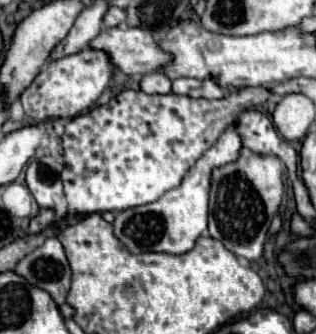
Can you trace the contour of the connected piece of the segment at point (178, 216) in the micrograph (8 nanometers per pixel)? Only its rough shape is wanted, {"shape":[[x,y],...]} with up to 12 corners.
{"shape":[[235,127],[153,203],[117,213],[131,255],[183,255],[207,229],[211,169],[237,159]]}

